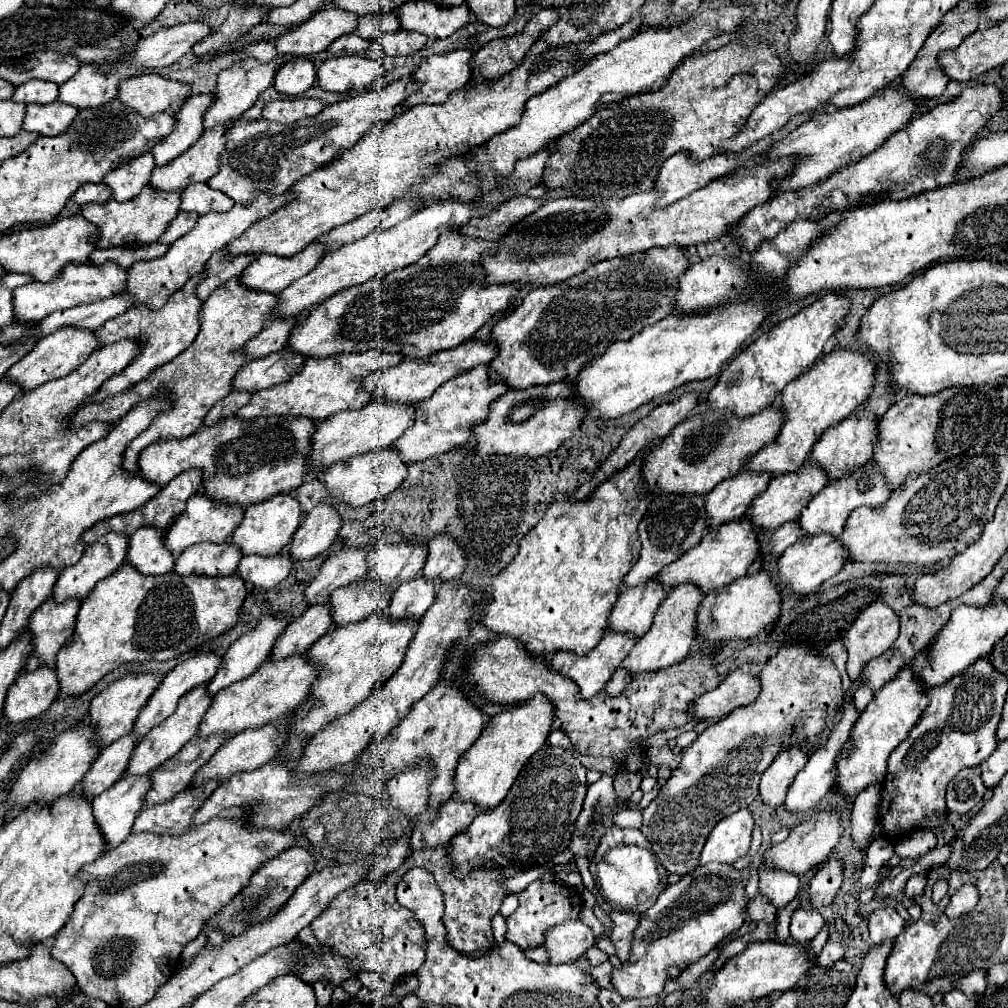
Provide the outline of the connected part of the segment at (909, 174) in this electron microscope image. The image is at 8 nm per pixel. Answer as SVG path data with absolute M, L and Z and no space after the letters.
M994 85L966 87L960 97L950 103L942 103L924 115L914 117L904 129L892 133L876 151L864 155L856 163L842 167L828 179L808 185L808 189L788 189L776 193L764 205L754 207L742 221L732 225L728 233L740 237L744 251L754 251L764 239L776 237L794 219L820 219L830 211L842 211L852 203L858 203L862 195L872 203L876 199L902 199L914 197L922 191L938 189L952 183L952 175L960 165L964 147L984 129L988 119L1002 109L1002 91Z

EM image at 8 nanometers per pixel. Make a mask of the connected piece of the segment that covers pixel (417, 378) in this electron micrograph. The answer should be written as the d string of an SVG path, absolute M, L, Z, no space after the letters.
M468 339L462 345L454 347L454 349L444 349L440 353L432 353L428 359L424 361L416 361L416 359L408 359L402 361L396 367L388 367L382 371L376 371L372 375L368 375L364 379L364 387L376 395L380 395L382 399L388 401L412 401L412 403L420 403L428 397L432 397L432 393L446 383L448 379L480 365L480 363L490 363L496 357L496 345L492 341L478 341L478 339Z

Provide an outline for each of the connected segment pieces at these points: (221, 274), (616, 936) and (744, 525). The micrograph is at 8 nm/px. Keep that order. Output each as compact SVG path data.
M224 249L214 253L206 265L206 279L198 285L198 297L206 299L218 285L226 283L232 277L238 277L240 271L244 271L258 255L256 253L246 253L246 255L224 255Z
M612 911L612 931L610 931L610 939L616 947L616 955L620 957L622 963L628 961L630 955L630 945L632 945L632 933L636 929L636 925L640 923L640 913L632 913L632 911Z
M742 517L738 521L730 521L728 525L710 529L702 537L700 545L692 547L680 559L676 559L668 567L664 567L658 577L666 589L672 589L680 583L694 583L702 589L702 593L710 593L710 591L716 591L716 589L740 579L748 571L748 567L758 559L758 555L760 555L758 531L756 531L756 527L752 527L748 517Z

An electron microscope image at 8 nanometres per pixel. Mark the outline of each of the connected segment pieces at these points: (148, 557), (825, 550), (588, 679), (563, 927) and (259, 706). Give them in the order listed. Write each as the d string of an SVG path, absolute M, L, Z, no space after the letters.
M144 527L138 529L132 537L130 537L130 547L128 547L128 557L126 561L130 565L134 565L136 569L142 569L144 575L160 575L160 573L170 573L174 571L174 561L176 557L172 557L172 553L166 549L164 545L164 531L156 529L156 527Z
M818 533L818 535L812 535L812 537L800 537L800 541L796 541L794 545L790 545L780 561L778 561L778 573L780 573L780 579L782 579L782 585L794 589L794 591L800 591L800 593L814 593L826 579L830 579L832 575L836 575L844 561L848 559L848 551L842 547L842 543L828 535L828 533Z
M606 631L606 635L602 637L602 641L586 655L576 655L576 653L570 653L570 651L558 651L552 655L550 659L550 667L554 671L558 671L560 675L566 675L570 679L576 681L576 685L580 687L580 695L584 699L596 695L598 691L604 689L604 685L610 681L612 673L620 667L620 663L624 661L624 657L630 653L630 649L636 645L638 637L632 637L632 633L620 633L620 631Z
M566 921L552 927L546 933L546 951L550 953L550 963L572 963L582 957L590 947L596 945L596 937L588 925L582 921Z
M296 653L286 659L268 659L264 661L254 673L250 673L248 679L236 681L228 685L224 691L216 693L212 699L212 707L206 711L200 733L198 735L212 735L212 733L224 733L224 731L246 731L252 727L266 725L272 719L278 719L280 715L292 711L300 703L306 701L306 695L310 693L312 683L316 681L320 669L308 661L304 653Z

